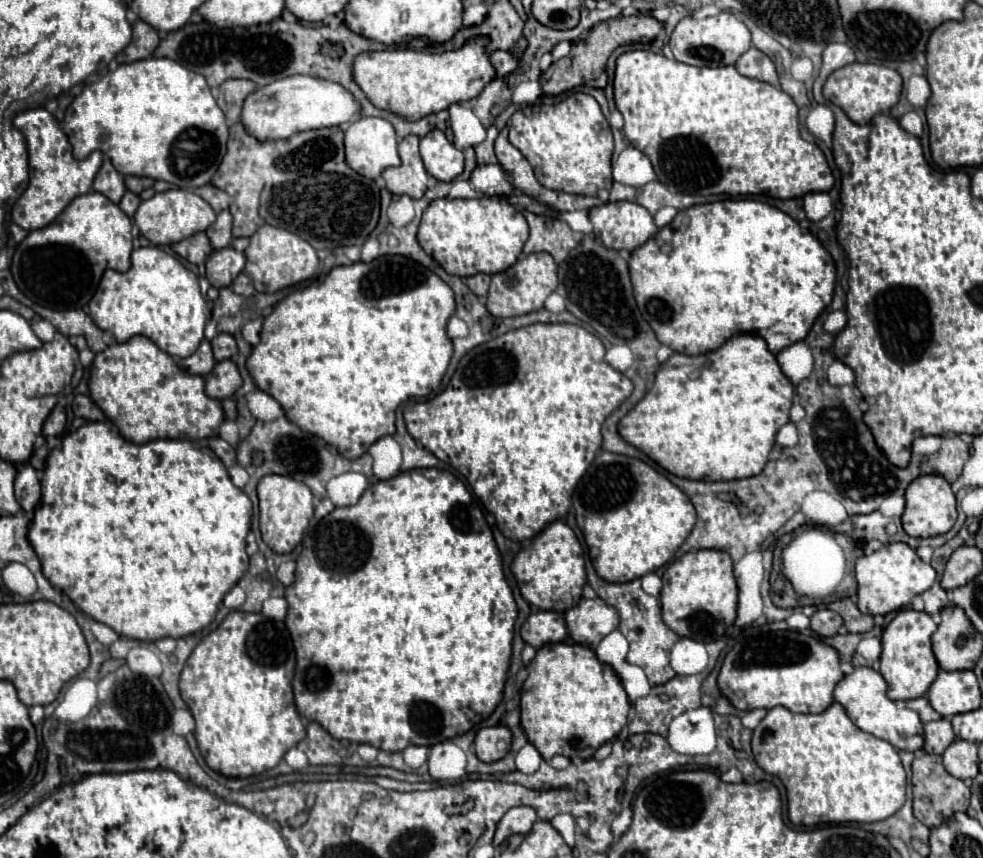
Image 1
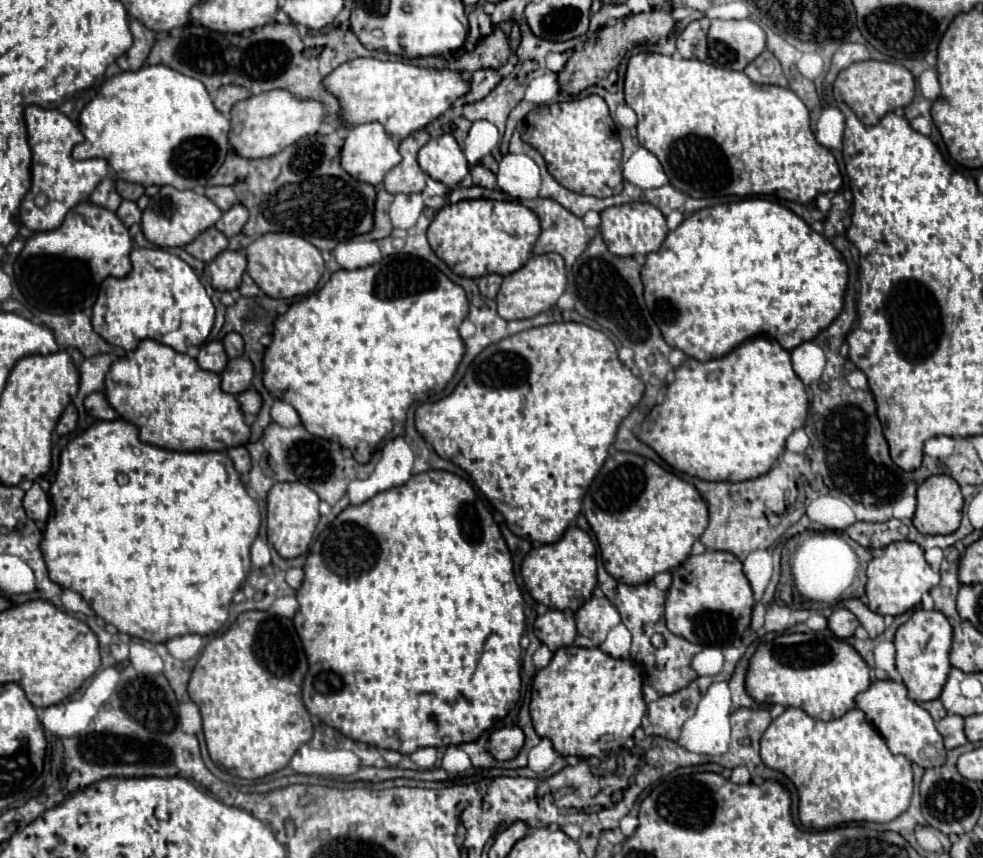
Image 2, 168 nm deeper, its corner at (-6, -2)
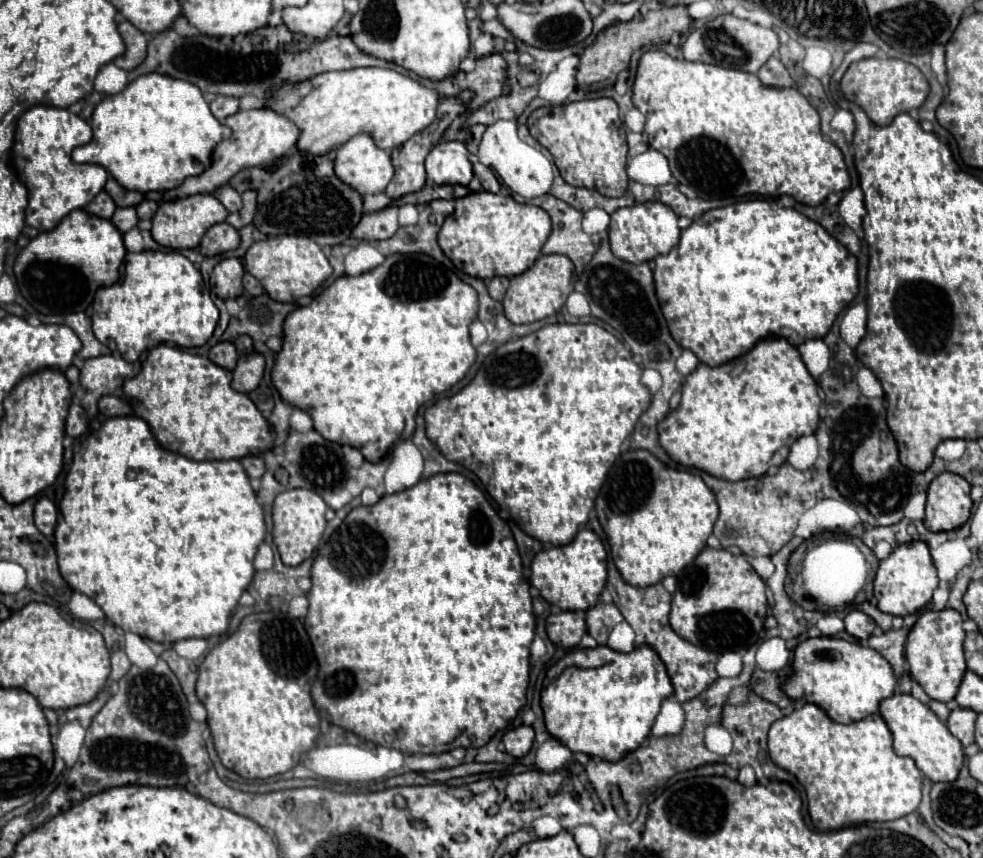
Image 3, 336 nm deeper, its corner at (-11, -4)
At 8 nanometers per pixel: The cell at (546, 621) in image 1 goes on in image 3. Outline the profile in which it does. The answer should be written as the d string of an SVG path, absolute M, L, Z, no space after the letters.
M562 611L546 619L546 633L554 645L572 649L580 645L582 635L586 633L586 621L582 611Z

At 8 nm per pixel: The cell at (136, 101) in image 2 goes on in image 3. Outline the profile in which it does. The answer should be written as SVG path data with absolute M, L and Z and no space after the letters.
M146 73L136 77L122 93L102 99L94 113L90 127L94 137L88 145L76 147L72 159L76 163L96 163L102 165L112 177L126 189L134 191L170 191L184 183L188 177L202 175L212 165L212 155L216 145L224 139L226 127L212 115L202 91L184 79L174 79L162 73Z

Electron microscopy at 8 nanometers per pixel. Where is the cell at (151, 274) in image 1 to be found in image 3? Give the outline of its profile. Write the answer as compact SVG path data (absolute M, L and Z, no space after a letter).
M140 251L128 253L124 261L124 275L118 283L100 287L94 299L94 315L92 329L96 339L104 343L108 349L118 351L128 361L136 361L142 351L158 345L172 343L178 347L200 347L204 345L218 323L218 309L204 285L204 279L196 265L188 261L184 255L176 251Z

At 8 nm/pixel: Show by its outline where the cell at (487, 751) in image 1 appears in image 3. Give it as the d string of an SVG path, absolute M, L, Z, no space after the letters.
M520 725L502 737L504 749L512 757L524 757L530 751L532 741L534 741L534 731L532 727L526 727L526 725Z

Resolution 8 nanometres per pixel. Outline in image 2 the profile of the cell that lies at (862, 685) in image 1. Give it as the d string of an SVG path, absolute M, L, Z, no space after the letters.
M875 681L867 691L857 697L857 707L867 715L867 719L883 735L891 753L905 755L911 763L917 763L923 769L945 765L947 751L943 737L937 731L931 715L913 699L907 697L907 687L895 681Z

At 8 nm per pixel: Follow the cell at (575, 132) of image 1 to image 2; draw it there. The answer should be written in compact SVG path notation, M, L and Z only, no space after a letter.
M589 95L585 99L535 107L521 123L521 139L545 157L549 173L563 187L593 197L611 197L623 191L623 149L603 97Z

